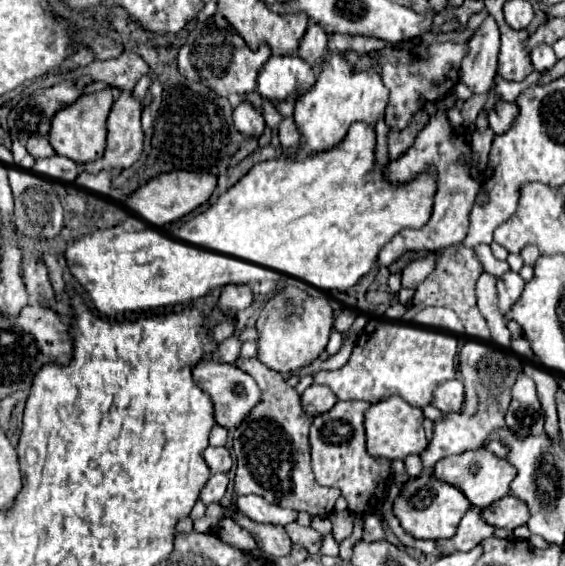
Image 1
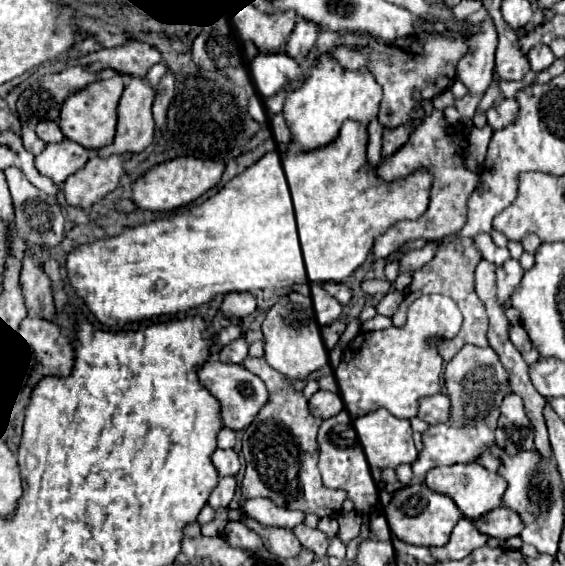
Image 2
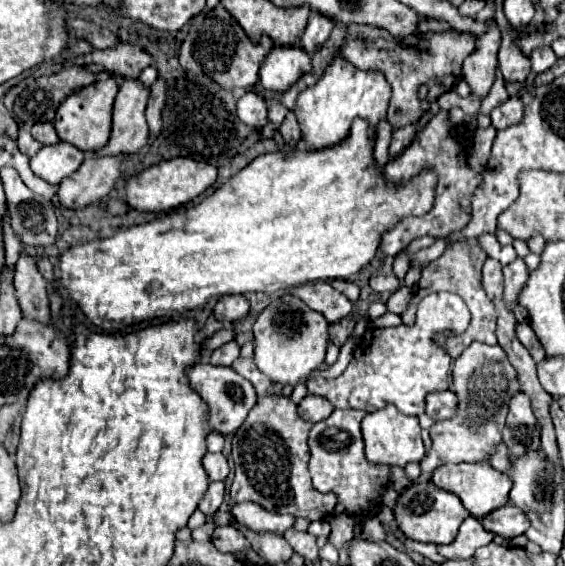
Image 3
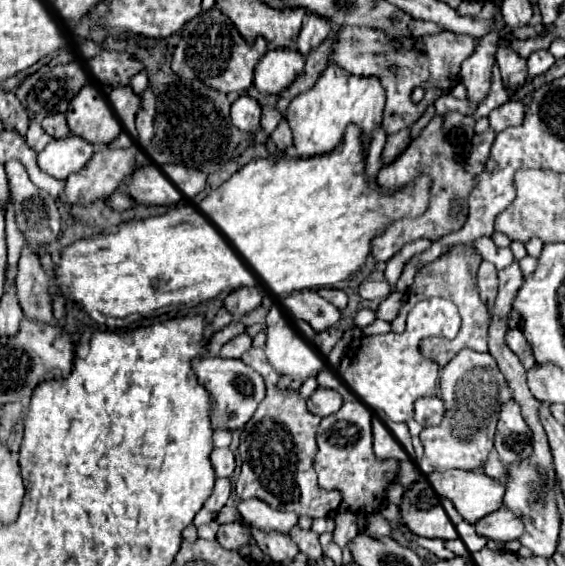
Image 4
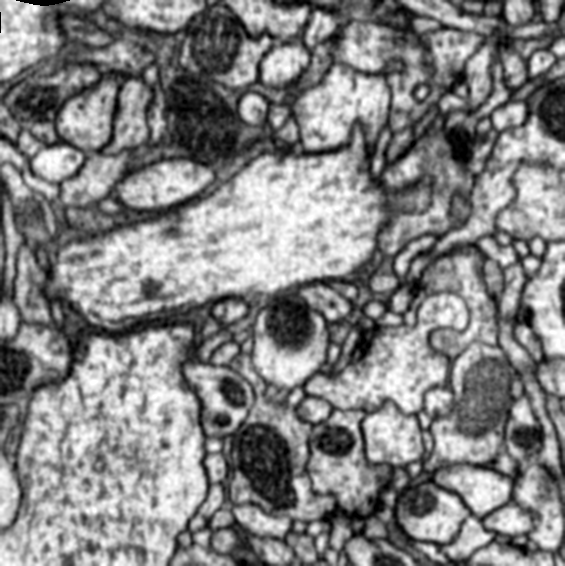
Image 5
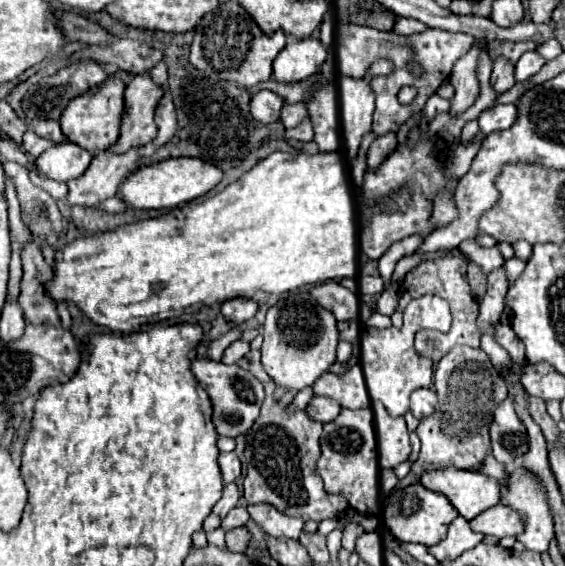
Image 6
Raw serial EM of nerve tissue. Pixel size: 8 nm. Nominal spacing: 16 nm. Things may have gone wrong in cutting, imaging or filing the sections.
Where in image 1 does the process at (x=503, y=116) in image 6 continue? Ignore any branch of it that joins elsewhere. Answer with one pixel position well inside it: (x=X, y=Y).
(x=502, y=117)

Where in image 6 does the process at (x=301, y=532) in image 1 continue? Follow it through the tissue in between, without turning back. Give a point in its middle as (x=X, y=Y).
(x=316, y=544)

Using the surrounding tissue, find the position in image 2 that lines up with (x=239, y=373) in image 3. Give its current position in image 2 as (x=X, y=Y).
(x=249, y=370)

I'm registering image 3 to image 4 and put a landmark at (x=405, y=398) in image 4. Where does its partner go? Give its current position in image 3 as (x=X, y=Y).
(x=416, y=390)

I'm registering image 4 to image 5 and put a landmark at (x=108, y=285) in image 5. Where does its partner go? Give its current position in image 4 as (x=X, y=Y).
(x=113, y=282)

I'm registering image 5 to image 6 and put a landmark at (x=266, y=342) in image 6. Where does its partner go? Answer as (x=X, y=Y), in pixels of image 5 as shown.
(x=256, y=343)

